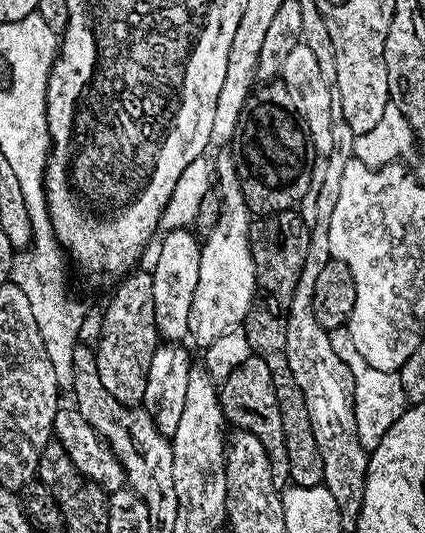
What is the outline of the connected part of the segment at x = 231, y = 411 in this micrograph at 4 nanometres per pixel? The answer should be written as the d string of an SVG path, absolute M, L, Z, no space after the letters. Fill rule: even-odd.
M250 356L220 383L219 393L226 423L230 427L251 432L251 436L258 438L259 444L263 444L271 460L273 485L278 488L284 487L289 482L289 461L283 436L283 420L279 416L279 400L275 400L271 368L267 368L267 364L263 364L261 358Z

